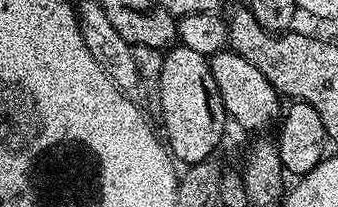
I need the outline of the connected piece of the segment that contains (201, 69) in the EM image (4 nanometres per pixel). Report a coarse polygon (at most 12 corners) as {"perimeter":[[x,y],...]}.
{"perimeter":[[165,50],[162,135],[173,160],[211,160],[230,120],[208,59]]}

